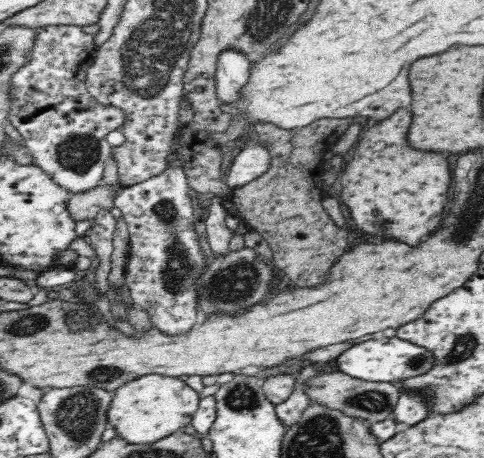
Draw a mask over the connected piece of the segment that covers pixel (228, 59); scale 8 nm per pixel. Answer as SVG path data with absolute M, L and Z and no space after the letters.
M236 48L228 49L217 57L215 79L216 93L222 103L234 100L238 87L248 81L250 56Z

